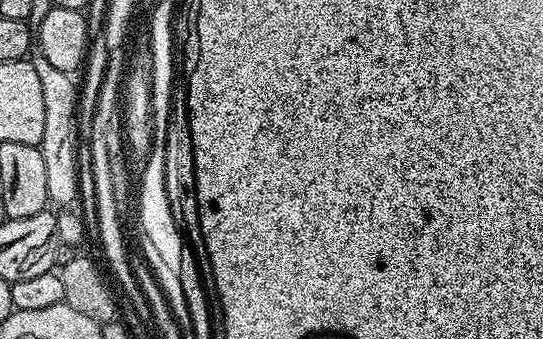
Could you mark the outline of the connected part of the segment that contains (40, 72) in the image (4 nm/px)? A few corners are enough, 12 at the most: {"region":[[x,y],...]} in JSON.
{"region":[[34,59],[45,100],[48,203],[80,197],[80,91],[72,75]]}

